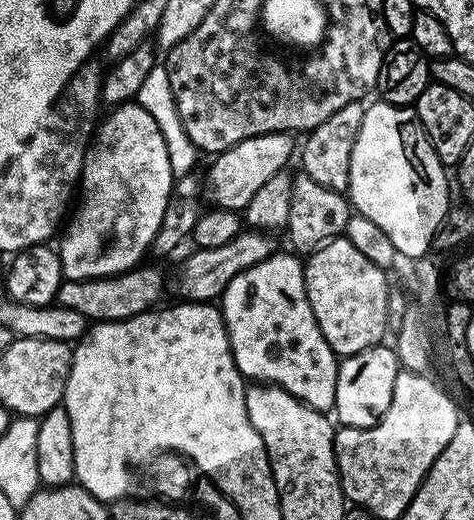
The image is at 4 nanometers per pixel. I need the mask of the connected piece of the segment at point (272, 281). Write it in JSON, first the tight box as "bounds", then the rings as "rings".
{"bounds":[220,254,339,413],"rings":[[[297,254],[269,255],[264,261],[244,269],[224,289],[220,296],[222,320],[226,323],[226,332],[230,348],[234,350],[234,364],[243,380],[253,381],[258,385],[282,387],[292,397],[296,397],[304,405],[323,413],[333,412],[336,401],[336,377],[338,376],[339,356],[324,341],[324,333],[320,333],[320,325],[316,325],[316,317],[312,313],[312,305],[308,301],[303,260]]]}

